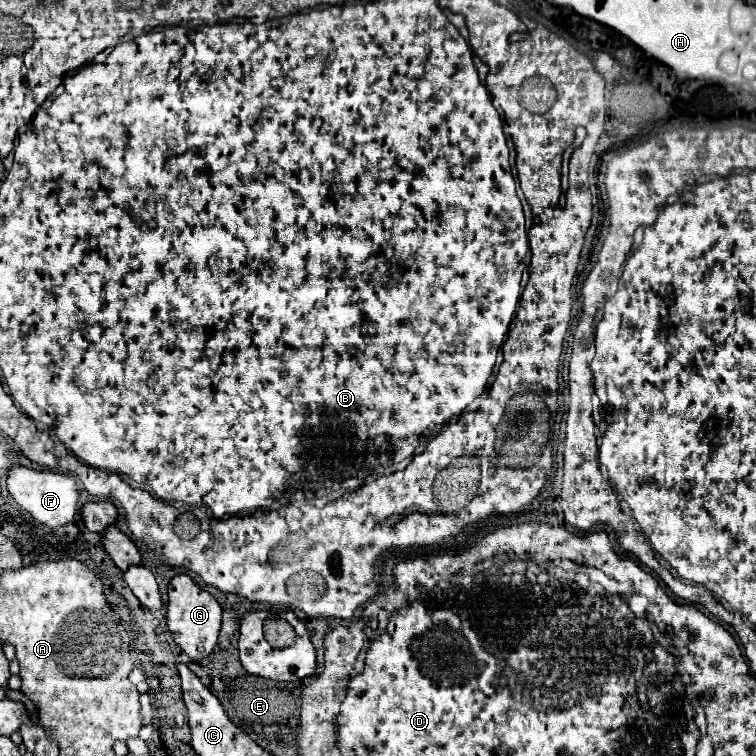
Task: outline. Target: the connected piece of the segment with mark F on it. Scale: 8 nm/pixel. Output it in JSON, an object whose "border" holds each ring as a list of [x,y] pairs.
{"border":[[[14,466],[8,472],[6,478],[8,492],[12,498],[40,524],[46,524],[50,528],[64,526],[74,520],[74,514],[78,512],[78,490],[76,480],[70,474],[60,474],[52,470],[32,470],[26,466]]]}

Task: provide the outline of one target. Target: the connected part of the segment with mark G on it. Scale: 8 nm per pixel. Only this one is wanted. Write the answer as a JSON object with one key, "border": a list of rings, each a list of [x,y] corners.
{"border":[[[176,574],[168,582],[168,602],[166,602],[168,630],[186,656],[190,656],[192,660],[202,660],[212,652],[220,632],[220,618],[222,618],[220,604],[206,590],[202,590],[188,574]]]}

